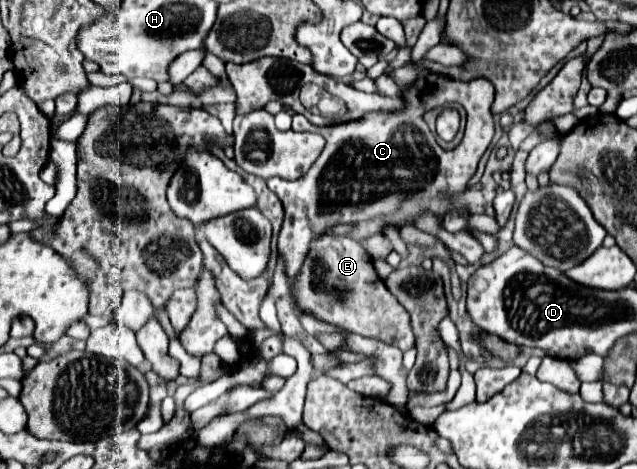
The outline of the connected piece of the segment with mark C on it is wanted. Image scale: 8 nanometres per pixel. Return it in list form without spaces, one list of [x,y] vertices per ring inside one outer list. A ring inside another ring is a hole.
[[[422,71],[422,73],[426,73],[426,85],[418,85],[418,83],[410,85],[410,89],[404,91],[406,109],[400,109],[398,113],[368,113],[362,121],[338,123],[338,125],[328,125],[328,127],[316,127],[304,115],[294,115],[292,131],[320,133],[326,139],[326,147],[320,153],[320,157],[316,159],[316,163],[312,165],[312,169],[308,173],[304,173],[300,179],[296,179],[296,181],[286,181],[280,177],[268,179],[268,187],[278,195],[278,199],[284,205],[284,223],[278,233],[278,251],[282,253],[282,257],[286,261],[286,271],[290,277],[298,273],[298,269],[308,253],[310,239],[324,233],[326,227],[330,227],[334,223],[352,225],[356,221],[384,217],[386,213],[396,211],[400,207],[400,203],[404,201],[406,193],[412,193],[412,189],[424,189],[422,193],[418,193],[418,197],[460,193],[462,187],[466,187],[468,179],[476,173],[478,161],[494,137],[494,119],[490,113],[490,105],[494,101],[492,83],[484,77],[482,79],[478,77],[472,81],[456,81],[446,75],[434,75],[430,71]],[[448,101],[460,103],[468,113],[466,133],[464,133],[460,145],[454,147],[452,151],[444,151],[434,141],[434,135],[430,133],[430,129],[422,117],[430,107],[436,107],[436,105],[448,103]]]

